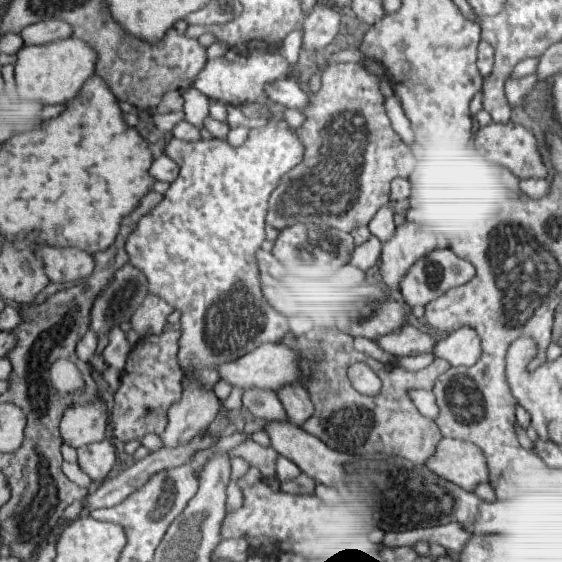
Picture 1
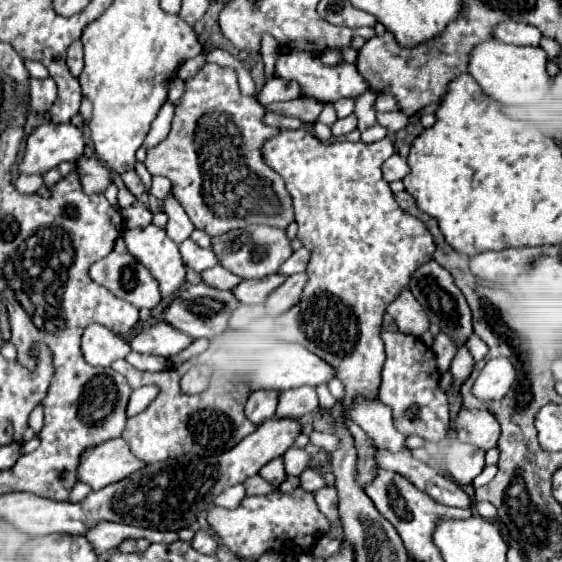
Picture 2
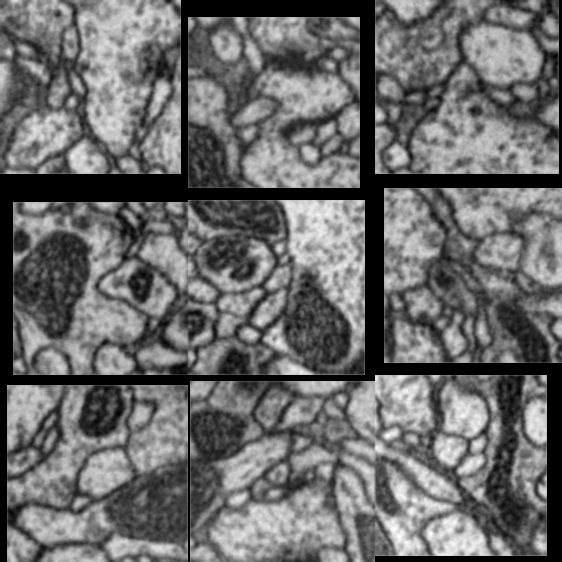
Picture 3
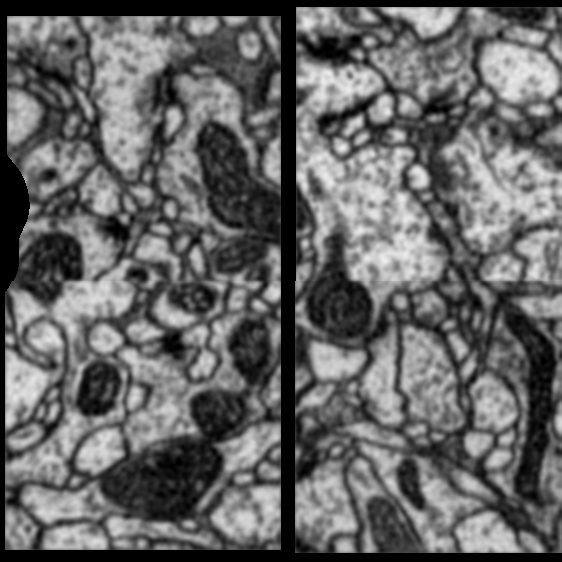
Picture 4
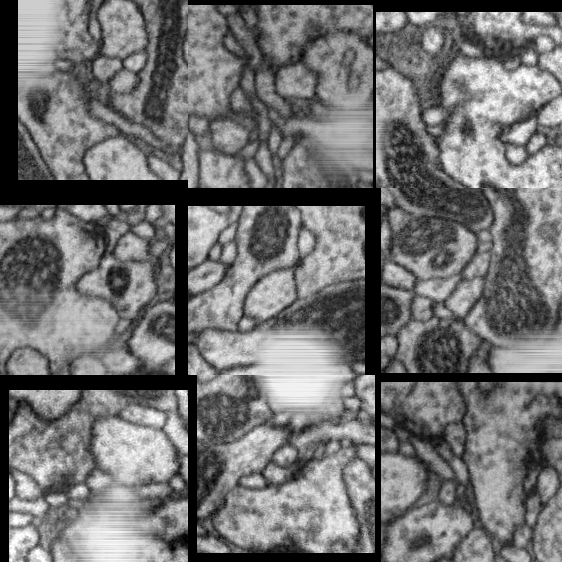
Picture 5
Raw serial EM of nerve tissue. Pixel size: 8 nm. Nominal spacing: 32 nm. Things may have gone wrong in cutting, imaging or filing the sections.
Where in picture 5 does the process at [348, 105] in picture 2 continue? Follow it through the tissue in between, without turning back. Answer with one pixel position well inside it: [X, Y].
[518, 135]

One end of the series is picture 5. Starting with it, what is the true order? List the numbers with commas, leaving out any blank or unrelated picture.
5, 4, 3, 1, 2

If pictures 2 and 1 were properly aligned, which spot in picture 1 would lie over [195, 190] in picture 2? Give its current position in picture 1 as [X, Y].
[366, 190]

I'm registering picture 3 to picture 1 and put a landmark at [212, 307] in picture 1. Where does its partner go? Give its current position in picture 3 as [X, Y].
[339, 320]

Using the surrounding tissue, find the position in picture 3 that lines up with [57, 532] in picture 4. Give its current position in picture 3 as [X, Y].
[59, 554]

